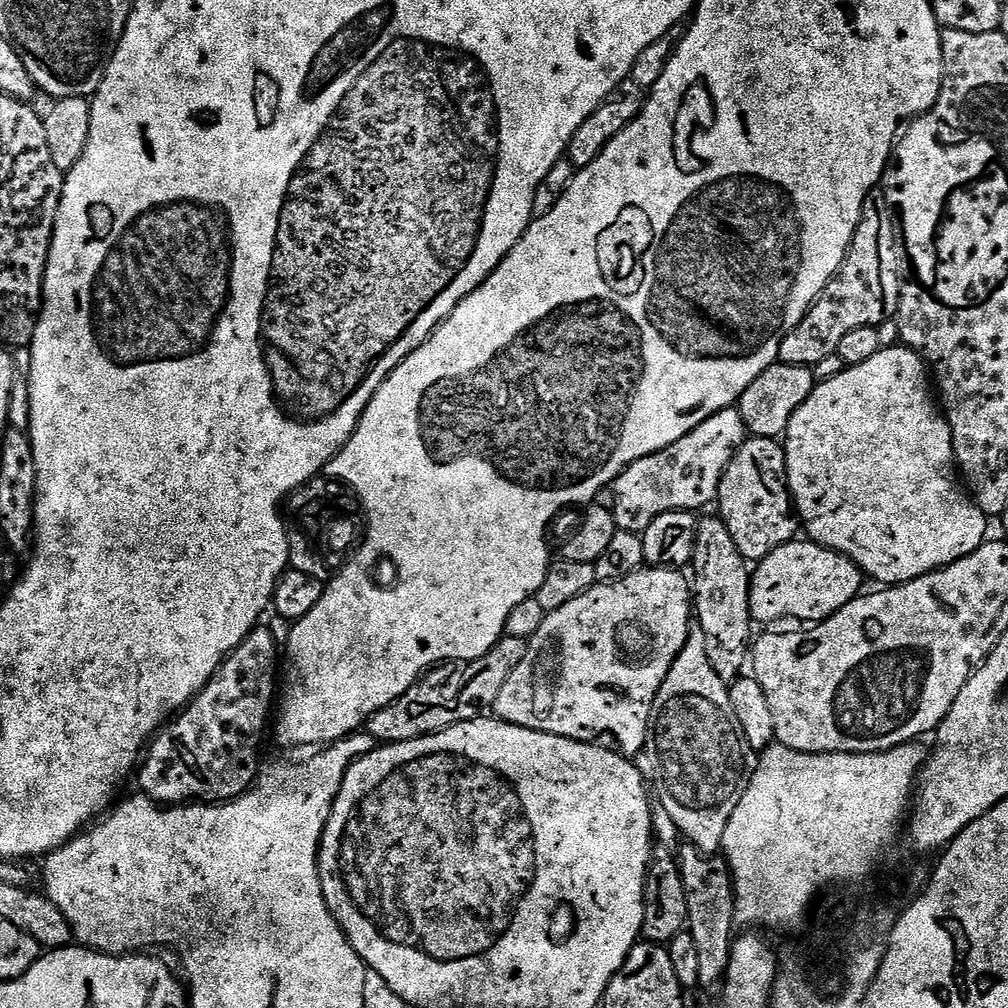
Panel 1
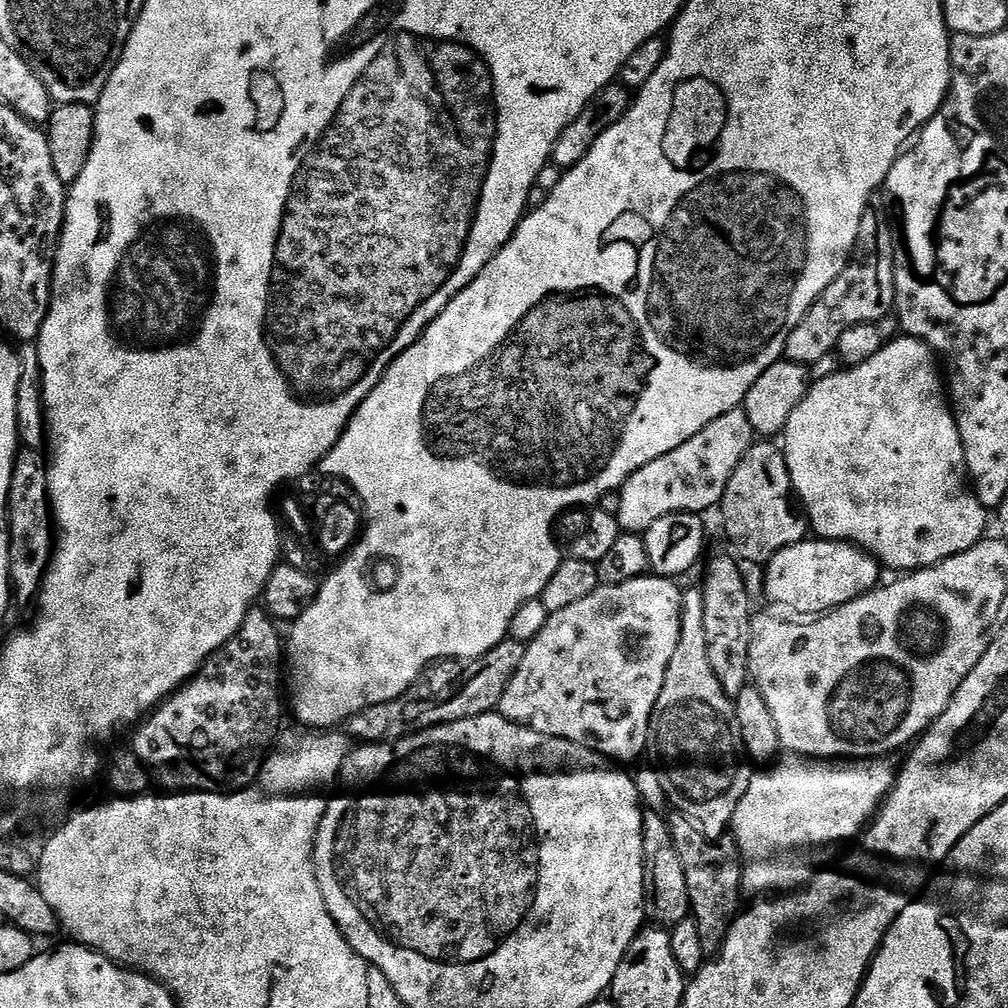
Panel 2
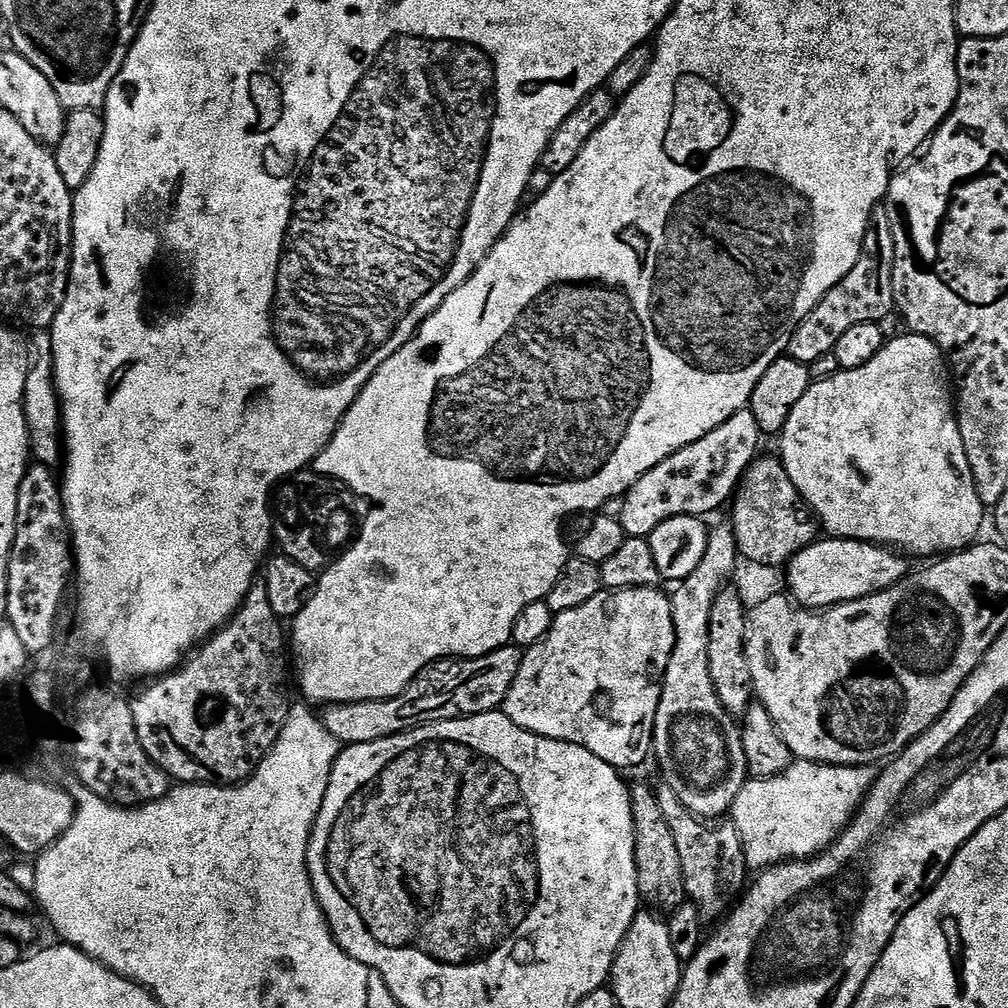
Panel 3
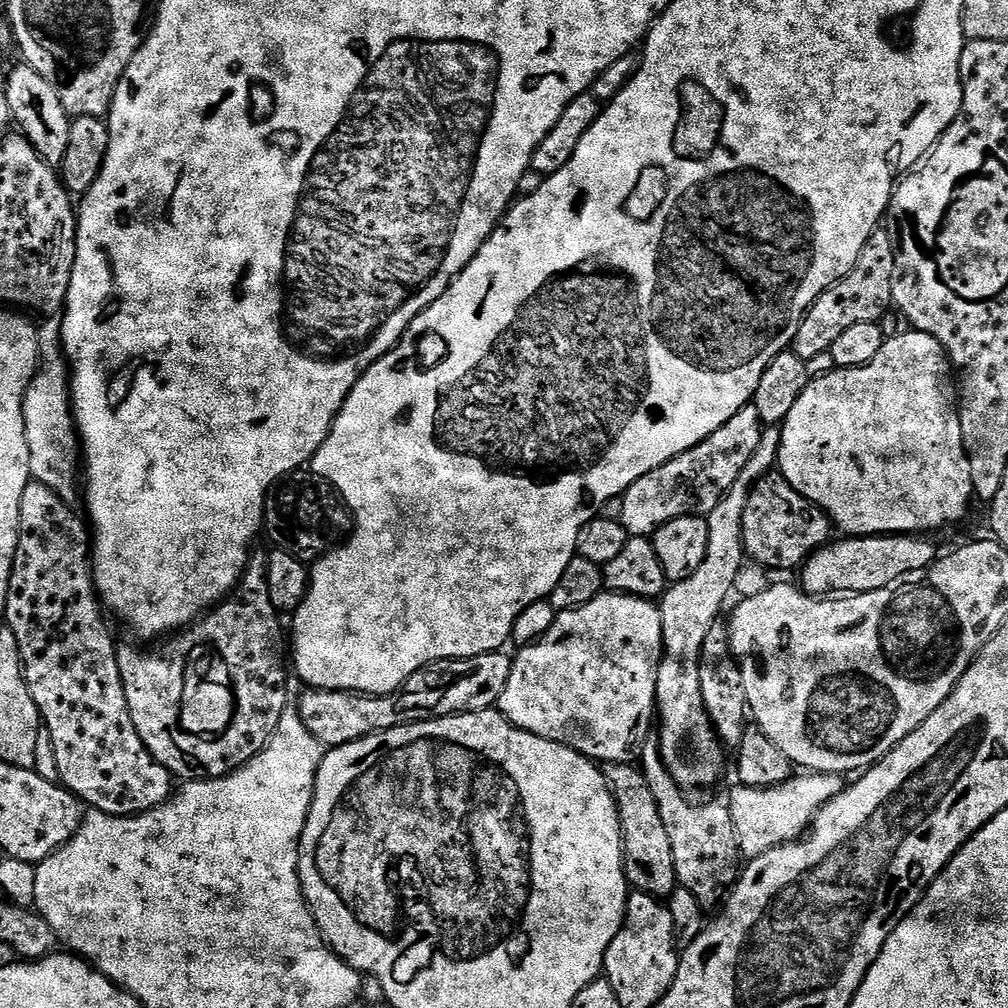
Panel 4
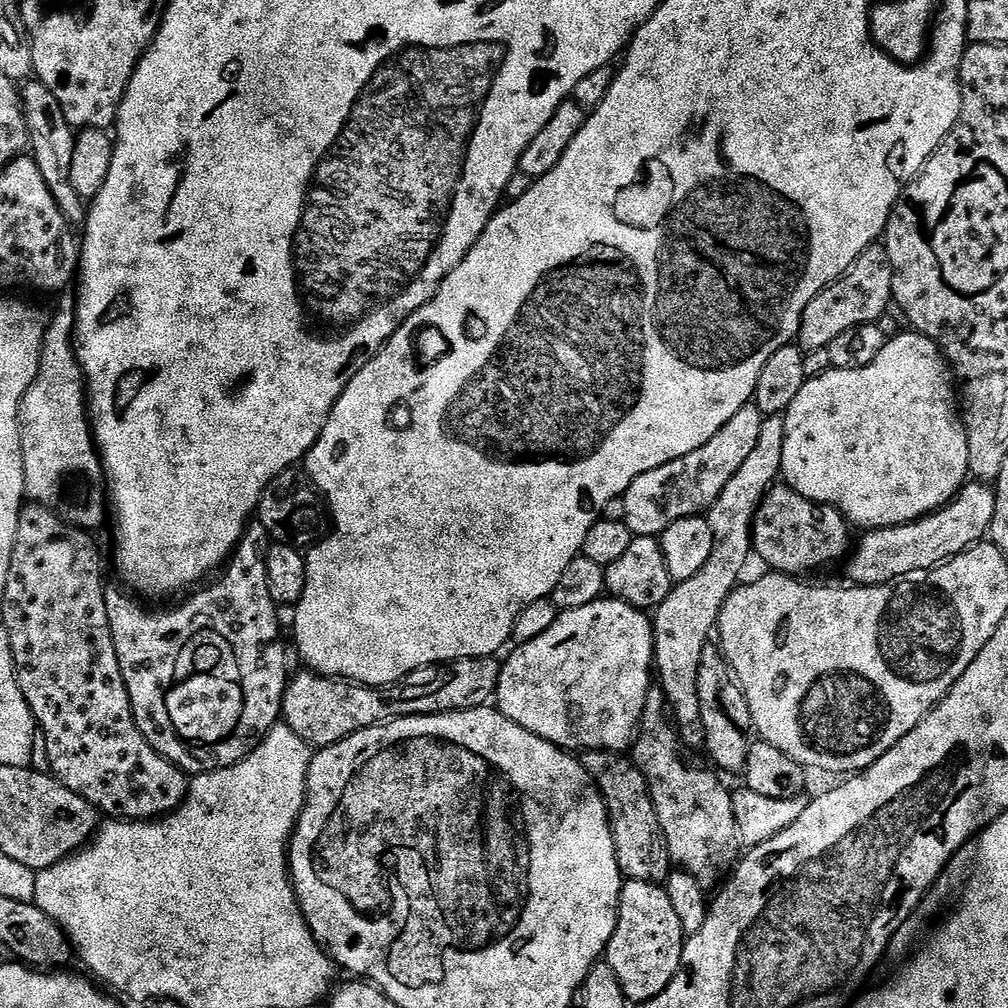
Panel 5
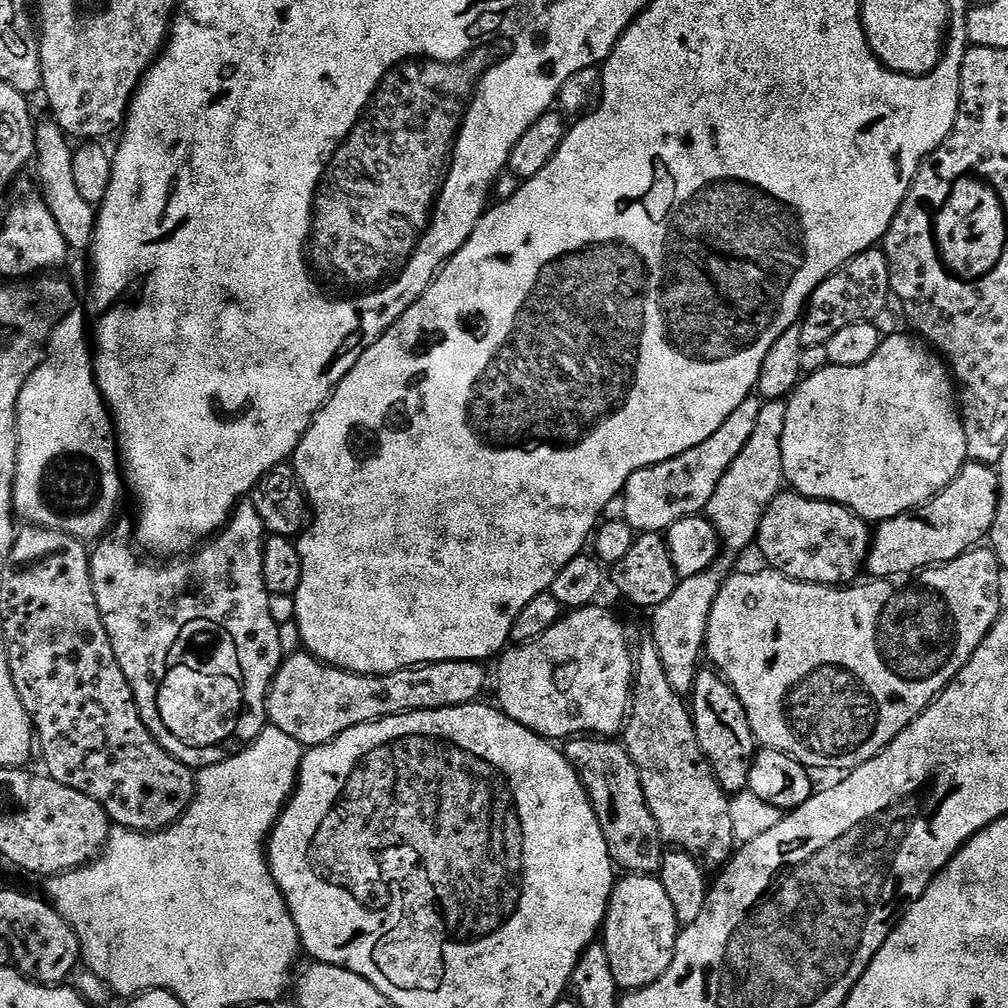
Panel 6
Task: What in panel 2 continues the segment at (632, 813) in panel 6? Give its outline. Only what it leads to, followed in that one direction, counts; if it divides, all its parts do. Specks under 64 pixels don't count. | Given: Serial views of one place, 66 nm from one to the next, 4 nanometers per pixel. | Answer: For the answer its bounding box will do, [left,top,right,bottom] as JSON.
[644,810,692,930]

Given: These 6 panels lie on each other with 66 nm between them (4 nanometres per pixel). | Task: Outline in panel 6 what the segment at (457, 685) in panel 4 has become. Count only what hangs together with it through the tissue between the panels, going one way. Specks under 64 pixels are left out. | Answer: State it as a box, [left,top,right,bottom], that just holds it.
[268,650,490,749]

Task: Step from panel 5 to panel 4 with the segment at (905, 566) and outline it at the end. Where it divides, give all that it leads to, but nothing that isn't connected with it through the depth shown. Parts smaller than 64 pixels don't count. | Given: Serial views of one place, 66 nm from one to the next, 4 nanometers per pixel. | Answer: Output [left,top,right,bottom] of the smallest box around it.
[802,534,938,596]

